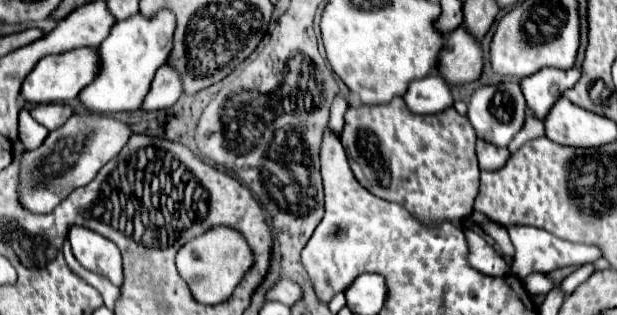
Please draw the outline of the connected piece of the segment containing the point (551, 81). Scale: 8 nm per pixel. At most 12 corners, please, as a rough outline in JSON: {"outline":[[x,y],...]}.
{"outline":[[543,68],[521,80],[535,118],[543,120],[579,68]]}

